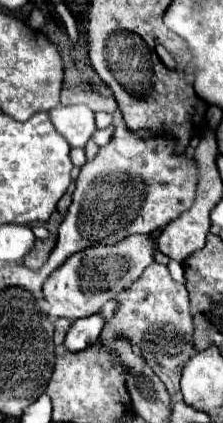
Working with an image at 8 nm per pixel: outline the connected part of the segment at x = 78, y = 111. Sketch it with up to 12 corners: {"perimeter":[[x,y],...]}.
{"perimeter":[[86,104],[50,110],[54,128],[70,146],[84,148],[96,132]]}

